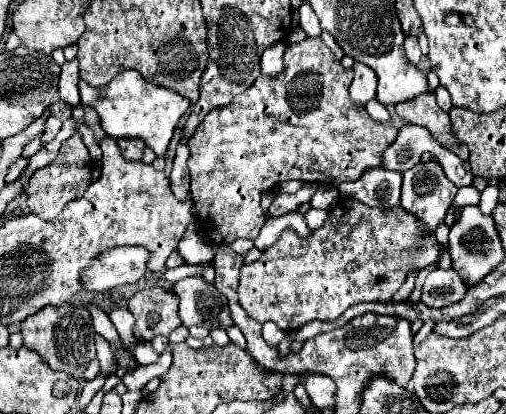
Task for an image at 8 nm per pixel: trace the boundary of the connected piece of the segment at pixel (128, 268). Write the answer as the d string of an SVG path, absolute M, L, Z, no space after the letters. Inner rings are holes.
M144 247L108 249L80 273L80 283L86 291L96 293L136 283L146 273L146 259L148 249Z

